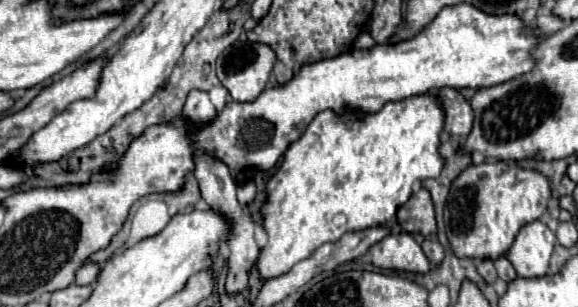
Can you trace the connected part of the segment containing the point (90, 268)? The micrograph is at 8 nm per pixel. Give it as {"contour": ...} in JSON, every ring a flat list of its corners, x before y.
{"contour":[[86,262,84,266,80,266,80,270,76,270,76,284,78,286,86,286,86,284,94,284,96,278,100,274,100,264,96,262]]}

